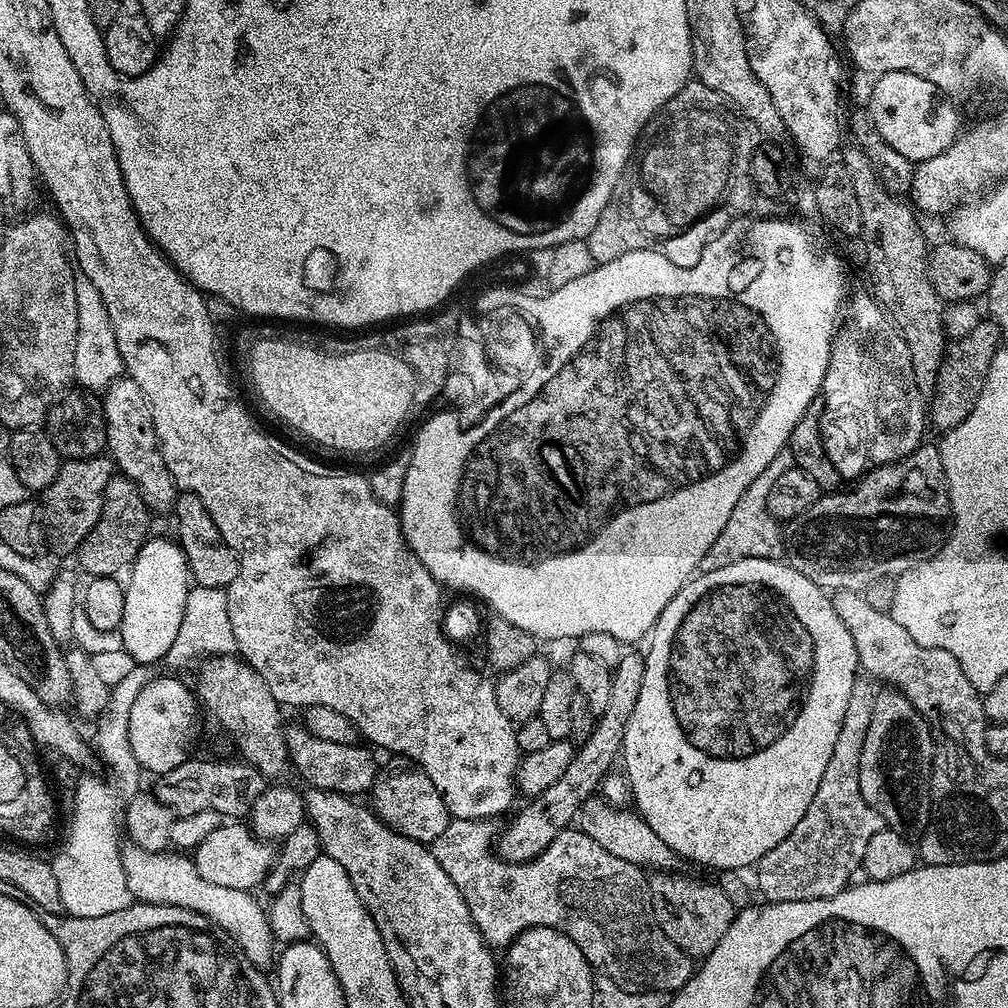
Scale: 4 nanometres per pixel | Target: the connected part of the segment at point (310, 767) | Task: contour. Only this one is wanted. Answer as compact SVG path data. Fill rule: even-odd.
M303 730L289 731L286 739L291 767L308 783L309 789L337 792L339 796L356 798L359 797L359 792L367 793L371 789L372 783L376 781L378 763L376 764L375 758L372 757L373 749L371 747L360 748L359 743L326 742L323 738L311 736Z

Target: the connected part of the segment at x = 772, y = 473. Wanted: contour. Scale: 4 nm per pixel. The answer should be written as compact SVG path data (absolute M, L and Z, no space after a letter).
M787 447L774 454L774 462L770 462L770 466L766 466L766 470L762 470L762 474L754 478L754 482L750 482L746 494L742 494L742 498L738 498L738 503L734 505L734 510L730 510L730 518L726 521L722 534L718 534L718 538L708 547L708 553L702 558L700 572L722 570L722 566L730 566L730 562L742 562L742 558L774 560L783 557L782 524L770 514L768 499L774 482L778 482L779 476L786 474L786 470L793 466L792 452Z

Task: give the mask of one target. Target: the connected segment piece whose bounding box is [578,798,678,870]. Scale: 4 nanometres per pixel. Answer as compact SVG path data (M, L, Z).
M588 799L584 807L580 809L578 827L590 838L594 838L594 842L598 842L602 850L610 850L614 858L622 858L631 864L639 864L645 870L672 870L677 867L675 865L678 863L676 851L666 846L666 842L662 842L662 838L658 838L654 830L650 830L650 826L640 817L639 812L635 810L627 812L624 808L615 808L604 800L596 799Z

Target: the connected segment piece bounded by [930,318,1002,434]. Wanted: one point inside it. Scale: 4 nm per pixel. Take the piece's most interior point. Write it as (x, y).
(966, 361)

